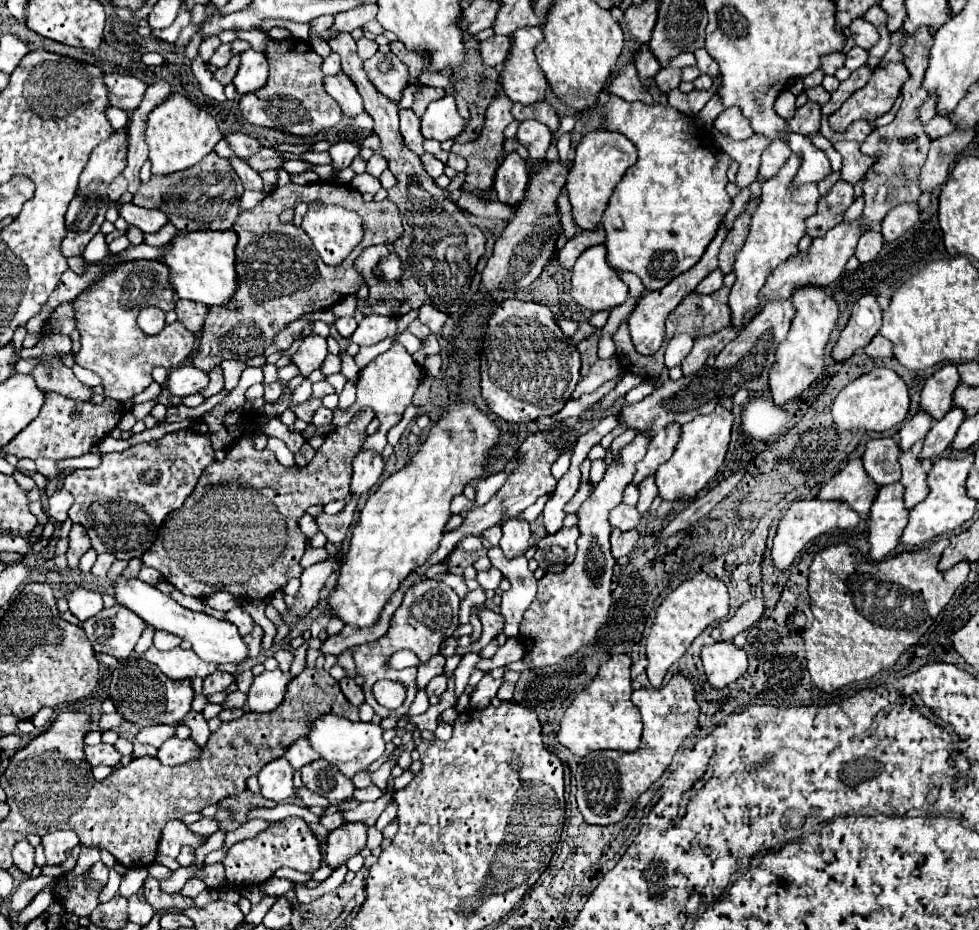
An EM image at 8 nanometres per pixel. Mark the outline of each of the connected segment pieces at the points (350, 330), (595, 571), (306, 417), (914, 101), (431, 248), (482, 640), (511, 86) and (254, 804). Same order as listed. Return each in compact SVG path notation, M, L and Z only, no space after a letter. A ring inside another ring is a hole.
M346 316L346 318L338 318L336 320L336 328L344 338L350 338L354 334L354 330L358 328L358 320L354 316Z
M638 436L632 444L622 448L620 462L612 462L606 470L600 484L596 484L594 492L584 500L578 510L578 528L582 536L578 538L578 552L574 562L562 572L546 572L538 582L538 594L530 608L524 612L520 624L520 640L526 648L524 660L532 668L544 668L558 664L560 660L574 654L578 648L592 644L596 640L596 632L606 622L610 604L612 604L612 568L616 560L610 554L610 524L606 524L606 516L610 508L622 502L622 492L630 484L634 476L636 464L646 454L650 436Z
M310 396L304 404L294 404L294 406L290 406L290 410L296 414L296 418L300 418L300 420L304 420L304 422L310 422L312 416L314 416L314 412L316 412L316 408L318 408L320 404L322 404L320 398Z
M918 28L912 36L906 34L906 38L902 42L904 66L910 72L910 80L906 80L906 84L902 86L904 100L902 100L902 106L896 114L896 120L884 128L874 128L872 134L866 138L866 142L862 144L862 152L874 156L874 164L868 168L864 182L862 182L862 190L864 190L862 234L872 230L874 226L878 226L882 222L882 218L886 216L886 212L890 208L894 208L896 204L916 202L916 198L920 196L918 172L926 160L926 152L930 146L930 140L924 134L922 124L918 120L920 108L922 108L924 100L928 98L928 92L922 90L922 80L924 80L924 72L926 72L928 60L930 60L928 40L924 40L922 36L924 36L924 28Z
M338 34L334 40L328 42L332 52L342 56L342 70L352 78L356 84L362 100L364 110L374 118L376 128L374 132L380 138L382 144L382 156L388 160L390 172L396 176L396 184L388 190L388 198L394 200L394 204L400 208L402 222L404 222L404 236L402 240L394 242L394 250L402 260L404 274L400 282L386 282L377 280L372 269L378 262L389 254L384 244L378 244L366 248L356 259L354 265L365 278L368 284L368 298L358 300L356 310L362 316L370 314L382 314L382 316L402 316L410 310L416 310L424 304L430 304L442 312L450 312L454 306L462 304L462 298L466 294L466 288L472 282L472 276L476 272L476 264L480 256L484 254L484 234L478 226L470 224L464 216L464 212L454 204L452 194L448 190L442 190L436 186L434 178L430 178L414 152L410 152L402 140L402 134L398 130L398 104L390 98L382 96L374 84L370 84L362 60L356 54L356 40L350 34ZM426 260L432 260L432 268L426 266Z
M482 608L480 610L480 622L482 622L482 634L480 638L466 647L457 647L456 654L464 655L470 652L480 652L486 644L490 644L498 634L502 634L502 628L504 628L504 620L500 614L488 610L488 608Z
M518 28L512 34L512 40L510 54L500 68L504 94L520 104L544 100L548 82L534 56L534 46L542 40L542 28Z
M244 790L242 794L222 798L218 802L218 812L214 814L214 820L222 824L220 830L228 834L238 826L242 826L244 822L248 822L248 812L252 808L274 808L276 805L276 802L266 800L260 794L252 794L250 790Z

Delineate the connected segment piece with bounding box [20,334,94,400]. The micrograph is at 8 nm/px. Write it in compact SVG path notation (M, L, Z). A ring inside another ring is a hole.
M52 334L50 338L42 338L34 348L22 348L20 358L40 358L40 362L34 366L30 376L36 380L36 386L42 392L58 392L66 398L74 400L88 400L94 396L94 392L82 384L72 368L66 368L60 360L60 356L68 354L72 349L72 340L64 334Z

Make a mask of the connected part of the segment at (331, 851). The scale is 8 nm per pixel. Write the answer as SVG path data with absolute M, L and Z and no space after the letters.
M348 822L332 830L328 836L324 860L332 868L346 864L352 856L360 854L360 850L366 846L366 832L368 832L368 826L364 822Z

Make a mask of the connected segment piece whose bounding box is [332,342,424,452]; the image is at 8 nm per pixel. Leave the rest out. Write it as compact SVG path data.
M394 342L392 348L384 354L380 354L378 358L374 358L362 372L358 378L358 394L356 394L356 402L348 408L334 408L334 418L332 424L334 426L342 426L350 422L350 416L354 416L354 412L358 412L358 408L372 408L376 412L376 418L380 420L380 428L374 436L368 436L366 440L366 448L374 448L378 452L382 452L384 444L386 444L386 434L392 426L396 426L402 420L404 410L410 406L412 402L412 394L418 388L418 384L424 380L424 370L412 360L412 356L406 352L406 348L400 342Z

